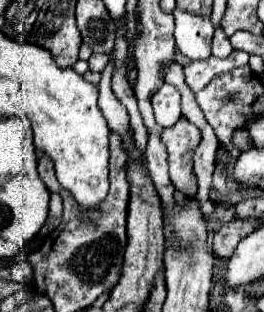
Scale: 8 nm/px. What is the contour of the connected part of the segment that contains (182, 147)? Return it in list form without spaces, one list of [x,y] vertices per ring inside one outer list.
[[[182,115],[174,127],[164,129],[162,139],[170,153],[170,179],[174,187],[184,195],[194,195],[198,191],[198,179],[192,157],[202,141],[202,133]]]

